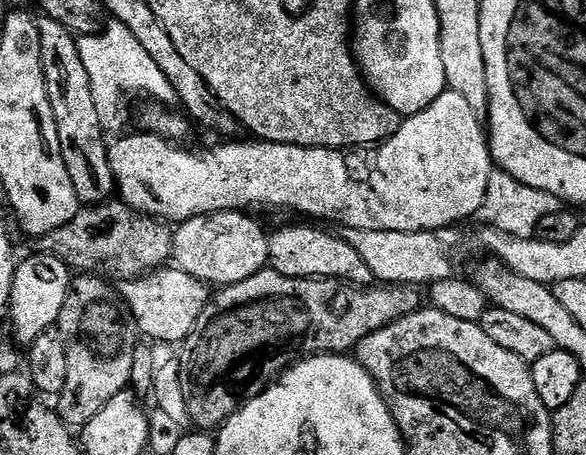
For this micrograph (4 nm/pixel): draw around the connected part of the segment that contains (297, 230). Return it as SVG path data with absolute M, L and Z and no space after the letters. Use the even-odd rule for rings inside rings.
M312 222L300 223L304 224L288 224L269 235L268 262L274 271L286 274L286 278L310 276L314 280L345 280L347 284L357 286L373 283L374 277L370 266L366 266L366 258L362 258L362 254L358 254L358 250L343 235L335 236L334 233L327 232L332 230Z

